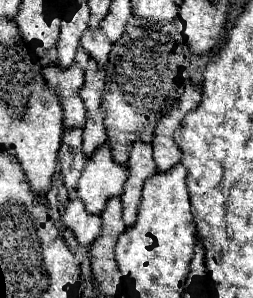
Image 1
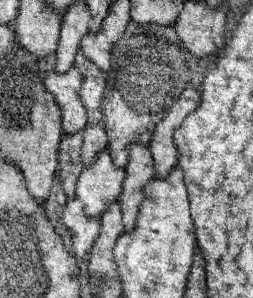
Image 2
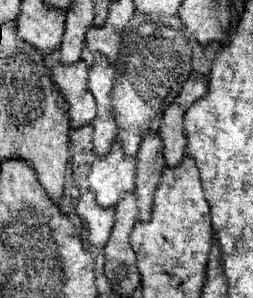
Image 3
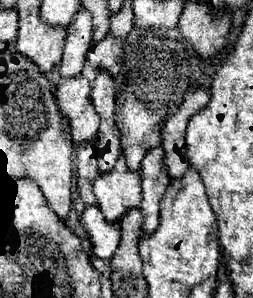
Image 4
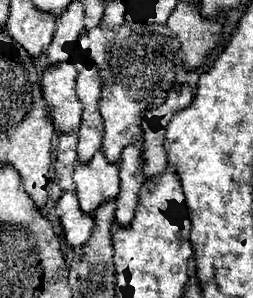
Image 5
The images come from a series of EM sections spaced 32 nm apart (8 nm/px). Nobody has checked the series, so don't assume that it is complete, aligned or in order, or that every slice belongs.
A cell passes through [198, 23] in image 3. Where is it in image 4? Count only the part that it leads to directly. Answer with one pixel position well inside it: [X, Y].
[209, 34]

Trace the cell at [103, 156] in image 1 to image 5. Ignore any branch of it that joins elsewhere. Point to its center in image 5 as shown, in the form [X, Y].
[99, 181]

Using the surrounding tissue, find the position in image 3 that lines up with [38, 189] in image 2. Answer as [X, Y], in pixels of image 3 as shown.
[52, 179]

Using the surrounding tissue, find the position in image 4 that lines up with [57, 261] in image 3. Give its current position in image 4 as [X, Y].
[65, 273]

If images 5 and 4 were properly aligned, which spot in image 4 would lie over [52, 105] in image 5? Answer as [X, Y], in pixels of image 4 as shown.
[68, 122]

